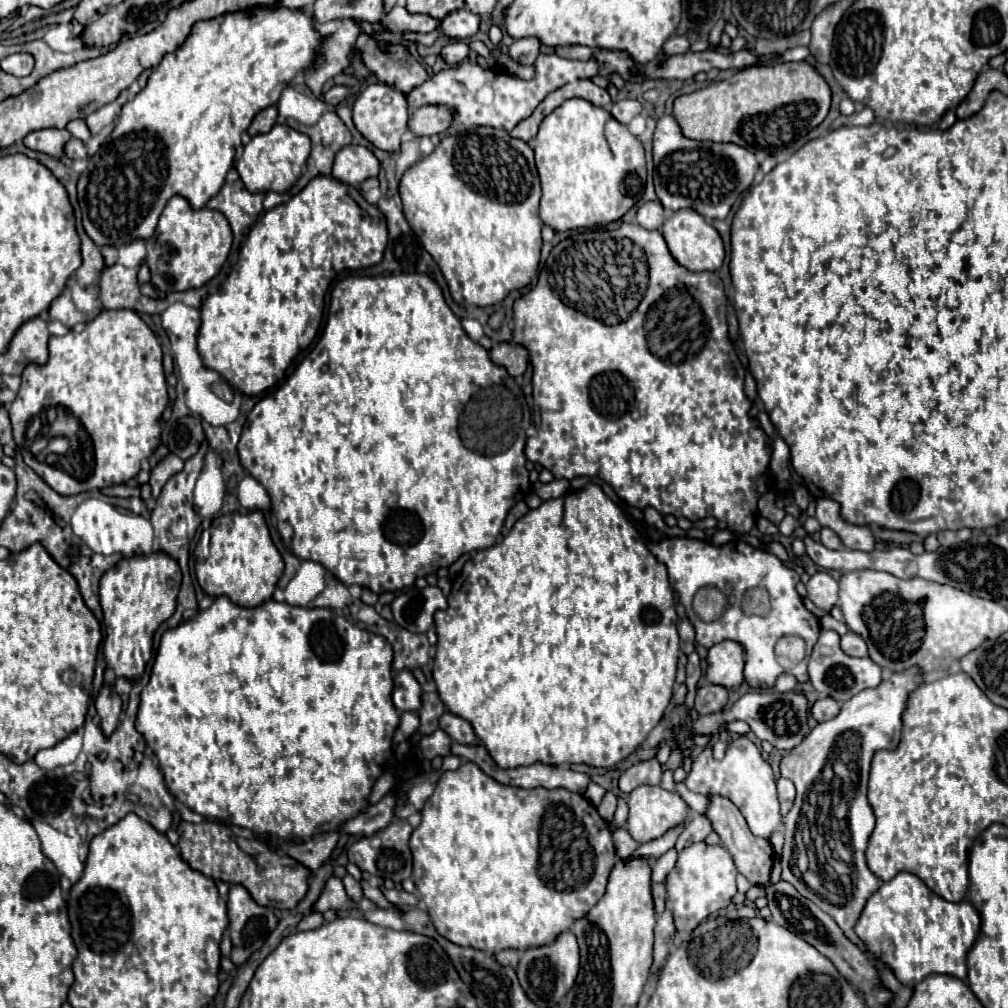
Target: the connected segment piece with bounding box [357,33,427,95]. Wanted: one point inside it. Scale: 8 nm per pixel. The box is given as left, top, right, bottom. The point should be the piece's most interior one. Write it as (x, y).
(399, 69)

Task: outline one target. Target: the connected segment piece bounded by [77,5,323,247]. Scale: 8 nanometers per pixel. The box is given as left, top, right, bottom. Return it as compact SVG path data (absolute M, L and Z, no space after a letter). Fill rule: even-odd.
M283 5L197 21L179 49L167 53L149 75L141 93L125 103L117 127L101 145L99 157L93 155L89 169L79 177L77 193L87 235L99 247L121 247L133 239L149 239L155 233L163 207L173 195L187 197L193 209L205 207L233 167L235 153L241 147L241 133L247 131L259 109L277 103L281 91L297 73L313 67L321 43L323 37L315 29L315 19L305 15L303 9L293 11Z

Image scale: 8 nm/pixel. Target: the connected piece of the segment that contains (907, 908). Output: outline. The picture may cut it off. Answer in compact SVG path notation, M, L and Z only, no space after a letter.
M901 871L891 881L883 883L865 903L865 909L855 925L855 933L865 941L867 949L887 963L903 985L913 985L931 973L947 973L957 979L967 975L967 953L973 947L981 929L981 917L969 901L951 903L933 893L917 875Z

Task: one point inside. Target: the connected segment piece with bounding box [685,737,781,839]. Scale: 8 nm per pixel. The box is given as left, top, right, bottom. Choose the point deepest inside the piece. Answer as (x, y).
(743, 776)

